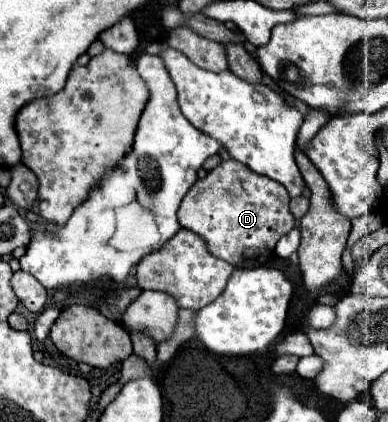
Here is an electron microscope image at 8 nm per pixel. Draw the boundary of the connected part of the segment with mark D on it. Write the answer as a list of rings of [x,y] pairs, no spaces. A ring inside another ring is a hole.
[[[224,160],[204,178],[196,180],[196,184],[184,196],[178,210],[178,222],[182,228],[200,234],[216,258],[226,260],[234,268],[254,268],[256,262],[258,266],[264,266],[272,258],[276,242],[294,228],[294,216],[288,210],[288,202],[290,196],[282,184],[270,180],[268,176],[252,172],[248,166],[236,160]]]

